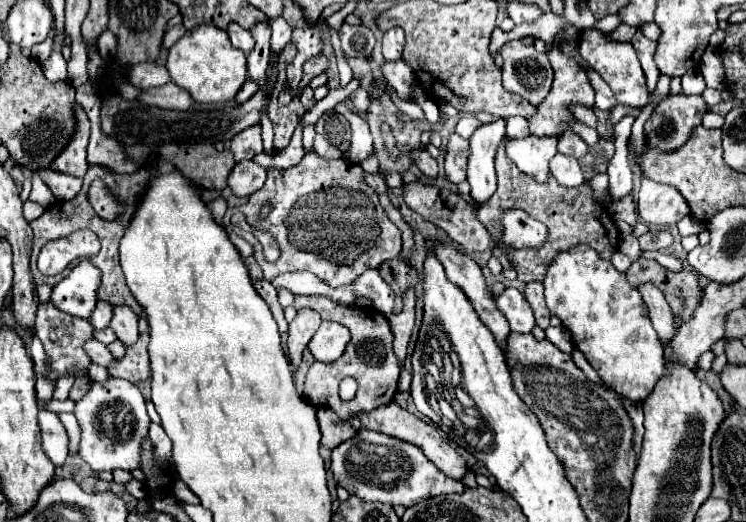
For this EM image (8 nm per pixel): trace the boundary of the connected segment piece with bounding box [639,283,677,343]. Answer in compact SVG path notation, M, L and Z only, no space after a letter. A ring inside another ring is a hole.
M649 283L641 285L639 293L649 307L649 317L653 321L653 327L655 327L661 343L669 343L677 335L677 327L675 327L675 319L673 319L667 299L663 297L663 293L659 289L655 289Z

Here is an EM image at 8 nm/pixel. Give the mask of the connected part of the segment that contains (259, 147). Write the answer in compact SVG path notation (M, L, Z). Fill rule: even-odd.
M253 125L245 129L243 133L237 133L231 139L231 151L235 155L235 161L253 159L257 153L263 153L263 141L261 141L261 125Z

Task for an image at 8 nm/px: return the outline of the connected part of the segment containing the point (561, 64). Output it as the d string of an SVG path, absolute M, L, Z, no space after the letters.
M563 25L563 29L553 39L551 51L547 53L549 55L549 61L551 61L551 67L555 71L553 89L549 91L549 97L543 103L537 105L535 115L531 115L531 119L527 119L529 121L529 133L531 135L537 135L537 137L557 137L559 139L563 135L563 131L567 129L567 125L571 121L575 121L575 115L571 111L571 105L573 103L585 105L587 109L593 109L593 105L595 105L595 89L589 83L587 69L581 67L573 55L561 53L561 45L565 45L565 43L577 45L577 35L579 35L579 29L575 25Z

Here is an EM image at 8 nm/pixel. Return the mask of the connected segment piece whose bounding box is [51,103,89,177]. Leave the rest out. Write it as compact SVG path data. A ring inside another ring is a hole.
M75 103L71 109L75 115L75 133L73 133L71 141L65 145L65 149L59 153L59 157L55 157L55 161L51 163L51 169L61 171L61 173L69 173L75 177L83 177L87 171L89 117L79 103Z

